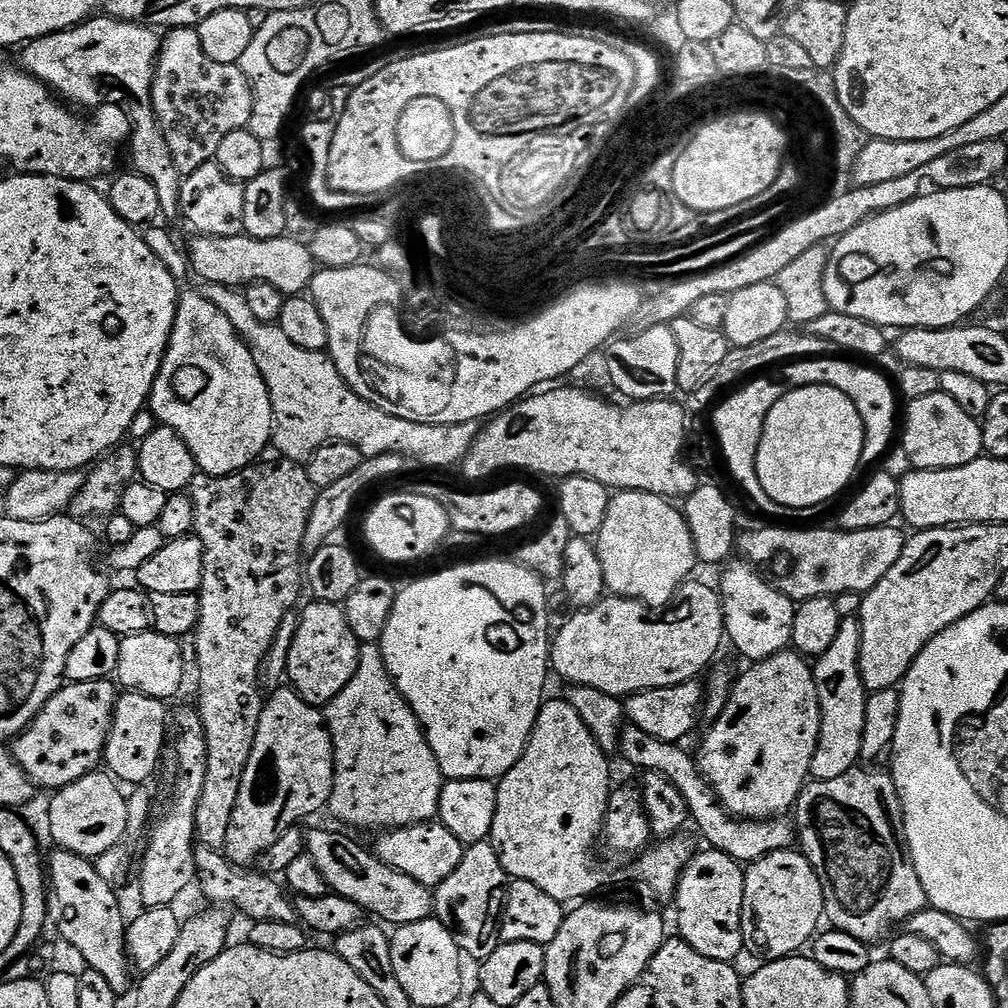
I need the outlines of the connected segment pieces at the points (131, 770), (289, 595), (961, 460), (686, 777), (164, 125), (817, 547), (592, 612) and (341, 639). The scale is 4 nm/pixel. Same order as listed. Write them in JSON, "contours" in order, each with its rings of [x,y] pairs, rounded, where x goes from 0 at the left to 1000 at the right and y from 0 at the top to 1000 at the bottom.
{"contours":[[[[120,686],[115,692],[115,703],[111,706],[111,719],[107,725],[107,735],[103,741],[102,761],[120,779],[143,780],[155,766],[159,758],[159,749],[164,749],[165,735],[169,730],[169,702],[162,694],[154,694],[140,687]]],[[[263,455],[261,458],[249,460],[247,464],[241,464],[227,472],[203,472],[195,470],[188,481],[188,491],[192,502],[192,531],[198,536],[202,544],[202,572],[198,578],[198,612],[192,628],[194,635],[194,663],[198,666],[198,698],[196,705],[200,712],[200,720],[204,724],[204,776],[200,776],[200,792],[196,792],[196,806],[194,808],[194,831],[197,836],[205,841],[221,842],[224,835],[224,823],[228,823],[228,812],[232,812],[232,800],[236,796],[236,784],[240,784],[240,768],[244,768],[244,760],[248,756],[248,744],[252,744],[252,732],[256,728],[256,716],[258,705],[262,703],[263,691],[258,690],[258,679],[260,680],[260,664],[262,654],[276,629],[276,621],[280,618],[286,607],[295,601],[294,594],[298,591],[298,579],[300,583],[300,541],[304,530],[304,518],[308,514],[308,506],[312,506],[312,498],[315,486],[312,478],[308,478],[306,465],[301,459],[293,456]]],[[[932,388],[900,398],[899,404],[895,409],[895,433],[897,429],[897,448],[906,465],[942,466],[972,455],[977,447],[973,418],[962,415],[946,395]]],[[[620,720],[615,723],[615,740],[613,750],[616,750],[623,758],[635,762],[639,766],[655,766],[677,788],[677,792],[683,801],[686,816],[690,817],[692,824],[698,828],[698,833],[703,842],[719,845],[735,855],[755,853],[769,845],[785,842],[788,837],[788,821],[781,813],[768,813],[736,813],[722,809],[722,805],[714,798],[714,793],[708,788],[708,784],[702,779],[701,774],[694,769],[691,755],[683,746],[678,746],[675,738],[657,736],[653,732],[645,732],[637,724]]],[[[173,28],[160,39],[159,57],[155,59],[155,71],[151,75],[151,108],[180,176],[188,175],[196,169],[196,165],[213,160],[216,145],[224,133],[232,133],[232,129],[237,127],[246,127],[250,101],[250,86],[238,64],[212,62],[212,58],[200,50],[194,28]]],[[[770,522],[774,524],[754,524],[751,528],[735,527],[732,532],[732,548],[735,548],[737,555],[745,560],[762,578],[768,580],[776,589],[780,589],[791,597],[803,595],[804,593],[815,593],[816,591],[824,591],[826,593],[839,589],[840,587],[852,587],[854,589],[862,587],[867,580],[875,577],[875,573],[879,573],[879,565],[883,565],[883,562],[887,562],[887,558],[891,558],[891,554],[895,550],[899,539],[899,532],[889,525],[889,522],[879,524],[864,524],[863,526],[847,526],[846,528],[838,528],[836,526],[828,526],[824,528],[821,524],[778,524],[782,522]]],[[[690,574],[676,579],[662,603],[642,603],[635,595],[603,589],[589,601],[568,606],[565,615],[550,627],[546,639],[547,666],[551,670],[553,667],[563,679],[589,681],[589,685],[597,685],[597,688],[616,692],[691,674],[693,667],[697,668],[711,654],[709,651],[714,647],[714,638],[719,638],[720,628],[713,586]]],[[[309,597],[297,608],[295,628],[288,641],[284,675],[306,698],[320,703],[351,673],[357,660],[358,638],[336,599]]]]}

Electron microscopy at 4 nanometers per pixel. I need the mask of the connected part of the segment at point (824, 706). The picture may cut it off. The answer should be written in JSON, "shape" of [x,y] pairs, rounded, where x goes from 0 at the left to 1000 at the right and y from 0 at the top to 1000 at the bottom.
{"shape":[[[838,611],[831,621],[831,629],[827,632],[823,645],[815,649],[809,656],[806,668],[808,677],[812,685],[812,700],[813,701],[813,731],[812,740],[808,744],[806,753],[806,774],[822,774],[823,772],[832,772],[842,764],[850,761],[854,757],[855,751],[855,720],[859,720],[859,696],[862,688],[857,682],[853,672],[853,638],[855,629],[853,628],[853,617],[849,611]]]}

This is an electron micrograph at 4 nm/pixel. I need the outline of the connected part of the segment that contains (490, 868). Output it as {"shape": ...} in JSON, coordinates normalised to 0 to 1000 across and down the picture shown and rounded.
{"shape":[[[487,836],[465,837],[460,842],[458,855],[431,882],[431,909],[450,927],[453,938],[461,949],[469,948],[478,954],[498,936],[496,910],[500,892],[504,889],[506,870]]]}

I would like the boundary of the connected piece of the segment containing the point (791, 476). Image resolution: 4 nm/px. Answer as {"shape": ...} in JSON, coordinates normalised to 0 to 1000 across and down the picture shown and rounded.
{"shape":[[[823,383],[786,385],[775,392],[760,415],[752,442],[750,469],[756,486],[783,506],[806,504],[825,496],[855,460],[857,424],[851,403]]]}

